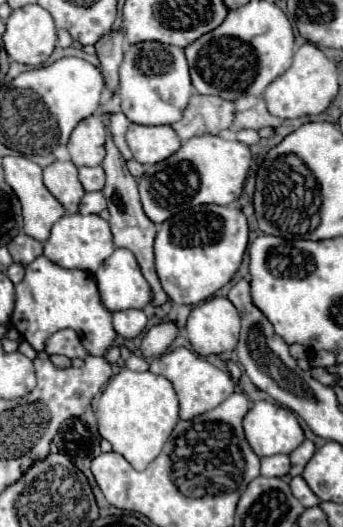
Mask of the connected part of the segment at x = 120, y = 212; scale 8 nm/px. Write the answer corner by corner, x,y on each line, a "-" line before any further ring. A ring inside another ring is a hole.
109,134
107,136
107,142
105,142
105,158
101,162
103,170
105,170
105,186
103,186
103,196
107,200
107,210
111,214
109,218
109,226
111,226
111,234
113,234
113,244
119,248
127,248
135,254
139,266
141,266
141,272
145,276
145,280
149,282
151,286
151,292
153,292
153,300
151,304
153,306
161,306
165,304
169,298
167,294
163,292
161,284
159,284
159,278
155,274
155,264
153,264
153,240
155,240
155,234
157,234
157,226
145,216
143,208
141,208
141,202
139,202
139,192
137,192
137,180
131,176
131,172
127,170
127,162
123,160
121,152
117,150
117,146
113,144
113,136

